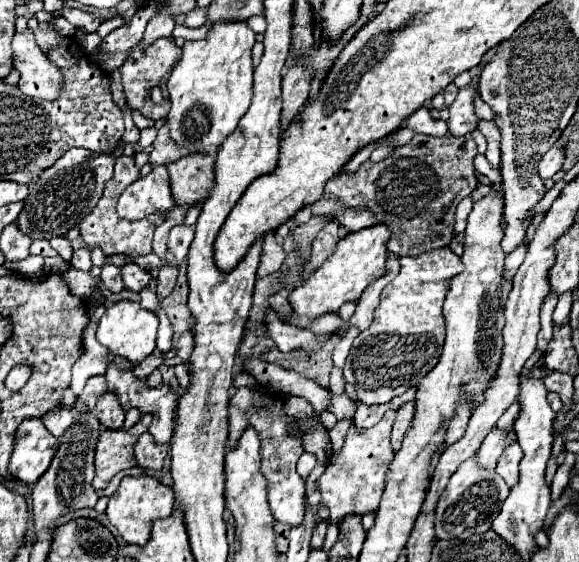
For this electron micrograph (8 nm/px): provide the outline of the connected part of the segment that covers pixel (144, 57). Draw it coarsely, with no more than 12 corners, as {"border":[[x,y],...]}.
{"border":[[173,37],[138,42],[120,66],[130,108],[166,118],[168,102],[146,102],[182,50]]}

